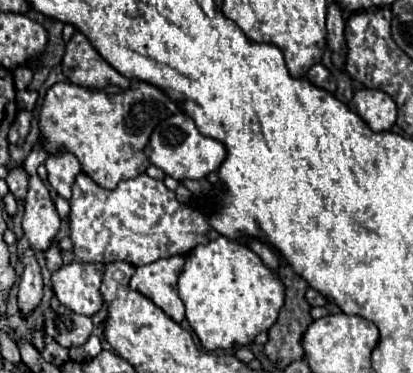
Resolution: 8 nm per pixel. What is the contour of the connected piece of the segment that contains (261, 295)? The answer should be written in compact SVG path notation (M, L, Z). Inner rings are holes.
M225 236L209 242L199 244L191 254L185 258L185 268L179 276L179 298L187 310L187 322L191 324L193 332L199 336L199 342L205 350L229 350L233 346L247 346L259 332L267 332L279 318L283 300L285 300L285 286L279 276L263 264L263 260L247 246L233 242Z

